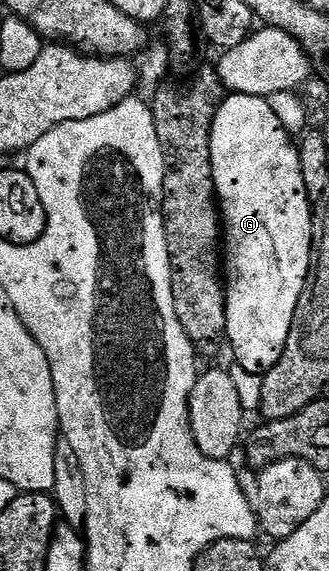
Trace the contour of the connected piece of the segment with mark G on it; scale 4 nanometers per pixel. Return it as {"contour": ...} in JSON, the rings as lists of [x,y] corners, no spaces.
{"contour":[[[229,94],[217,108],[215,122],[211,126],[211,166],[213,181],[217,191],[219,215],[223,221],[223,272],[227,277],[225,294],[225,313],[227,314],[227,344],[233,347],[236,367],[247,370],[247,374],[264,377],[279,362],[283,354],[283,346],[287,346],[287,334],[291,334],[291,322],[295,318],[295,306],[299,306],[299,298],[305,289],[305,280],[309,277],[309,266],[313,259],[313,210],[307,194],[307,186],[303,186],[303,174],[299,170],[299,154],[294,137],[283,130],[279,118],[275,118],[275,110],[271,110],[268,99],[263,96],[247,94]]]}

